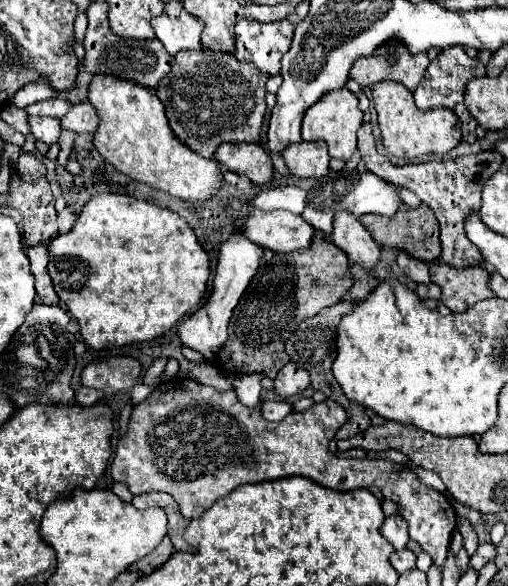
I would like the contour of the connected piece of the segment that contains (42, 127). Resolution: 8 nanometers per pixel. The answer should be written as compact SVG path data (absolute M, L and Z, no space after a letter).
M28 116L28 126L30 132L34 134L36 140L42 140L46 144L58 142L60 136L60 122L56 118L46 118L46 116Z

